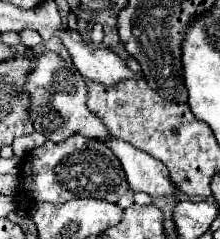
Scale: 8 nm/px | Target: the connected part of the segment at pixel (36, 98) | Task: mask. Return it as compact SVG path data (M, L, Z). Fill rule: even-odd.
M39 51L33 55L33 61L35 69L27 73L25 93L29 97L29 117L35 131L55 143L61 143L75 133L91 139L109 137L105 127L101 127L103 123L87 109L87 87L81 73L55 51Z

